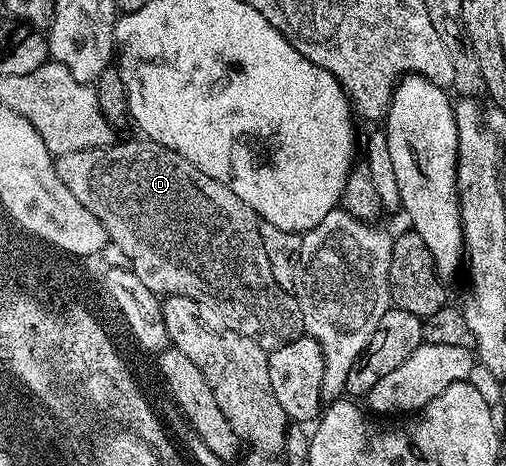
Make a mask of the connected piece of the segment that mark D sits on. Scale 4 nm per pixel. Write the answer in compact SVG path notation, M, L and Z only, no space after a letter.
M120 139L106 148L86 148L80 152L70 152L55 160L55 172L61 178L61 182L65 186L69 186L73 198L77 198L77 202L81 202L81 206L85 206L85 210L92 212L97 218L97 222L101 222L101 226L105 226L108 241L112 245L116 244L120 254L127 259L126 267L139 277L142 285L147 286L160 298L184 296L193 298L193 302L205 302L205 306L209 306L226 327L245 334L245 338L253 338L253 342L257 342L257 346L262 348L268 350L280 348L304 335L301 306L295 301L294 295L286 292L281 286L277 286L277 282L273 278L273 269L269 267L269 258L265 255L264 244L261 243L259 215L249 206L245 206L245 202L241 202L241 198L237 198L237 194L233 194L233 190L229 190L229 186L221 186L221 182L217 182L217 178L209 178L209 174L201 174L201 170L197 170L197 166L193 166L193 162L181 158L181 154L161 146L156 140L138 139Z

